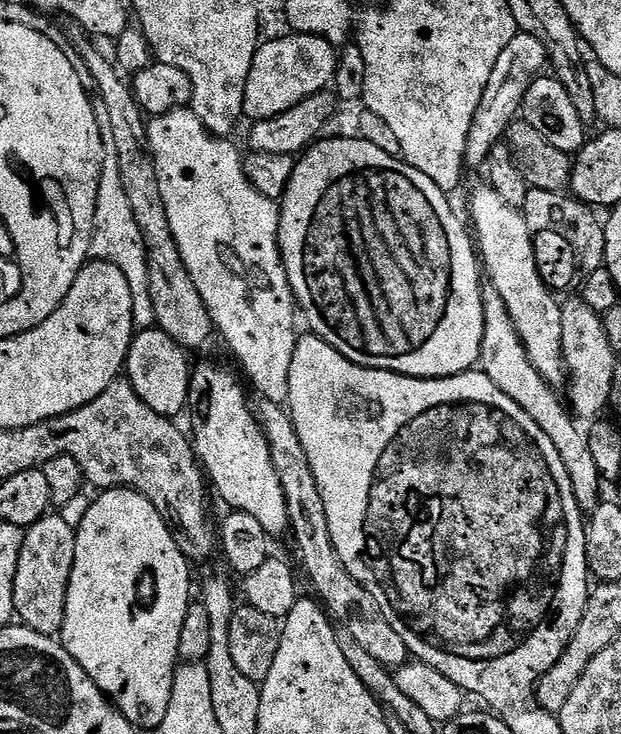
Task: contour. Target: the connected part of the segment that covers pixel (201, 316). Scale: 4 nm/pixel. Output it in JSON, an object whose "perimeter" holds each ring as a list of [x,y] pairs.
{"perimeter":[[[150,252],[147,255],[149,266],[149,294],[155,307],[156,326],[185,351],[200,349],[214,334],[211,318],[201,302],[199,294],[181,263],[178,252]]]}

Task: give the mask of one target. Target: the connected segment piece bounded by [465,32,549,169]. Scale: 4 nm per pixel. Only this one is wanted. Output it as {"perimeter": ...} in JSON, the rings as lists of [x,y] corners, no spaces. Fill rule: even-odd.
{"perimeter":[[[518,32],[506,44],[499,54],[493,73],[490,74],[486,88],[483,90],[482,102],[479,103],[471,130],[468,132],[465,165],[470,169],[480,167],[491,157],[495,145],[503,141],[502,137],[512,120],[521,113],[527,90],[533,81],[547,67],[548,52],[540,39],[534,38],[528,32]]]}

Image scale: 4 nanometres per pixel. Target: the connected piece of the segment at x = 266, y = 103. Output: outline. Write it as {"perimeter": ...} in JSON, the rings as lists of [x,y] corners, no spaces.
{"perimeter":[[[285,35],[277,40],[265,39],[252,59],[244,91],[244,116],[252,122],[282,115],[304,99],[323,93],[333,83],[338,52],[331,42],[320,36]]]}

